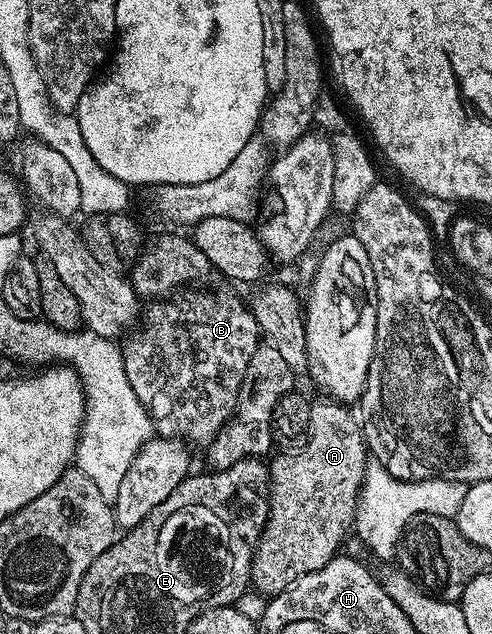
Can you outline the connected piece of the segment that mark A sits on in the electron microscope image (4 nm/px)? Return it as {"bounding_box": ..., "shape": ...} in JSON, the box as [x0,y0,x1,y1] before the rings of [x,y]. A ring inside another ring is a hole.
{"bounding_box":[251,399,367,595],"shape":[[[324,399],[318,403],[310,404],[311,419],[309,420],[309,436],[307,440],[300,446],[302,447],[298,453],[289,453],[293,451],[281,451],[274,461],[268,462],[269,467],[269,508],[263,517],[263,524],[259,529],[259,536],[256,545],[253,547],[253,566],[251,567],[251,585],[257,593],[261,595],[274,595],[283,591],[285,588],[291,587],[300,576],[311,575],[315,571],[338,556],[339,550],[342,548],[343,542],[346,540],[347,532],[345,528],[349,525],[349,520],[353,517],[353,512],[358,512],[359,498],[361,496],[361,485],[365,482],[365,466],[367,464],[367,448],[365,438],[362,436],[362,426],[359,424],[358,418],[348,413],[344,404],[338,403],[332,399]]]}

